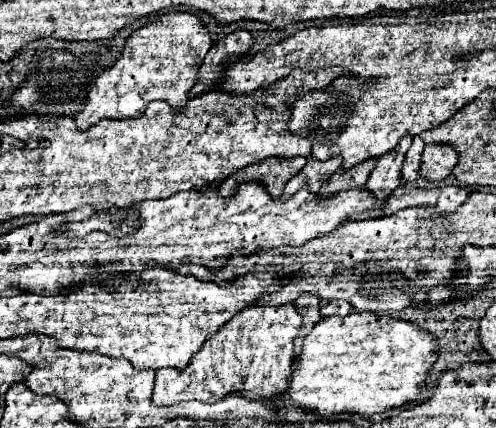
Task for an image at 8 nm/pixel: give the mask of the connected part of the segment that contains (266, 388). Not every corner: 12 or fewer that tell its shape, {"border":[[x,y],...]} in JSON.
{"border":[[292,304],[244,308],[152,404],[214,404],[288,388]]}

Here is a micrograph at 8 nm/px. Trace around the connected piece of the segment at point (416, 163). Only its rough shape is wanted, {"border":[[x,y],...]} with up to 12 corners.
{"border":[[414,138],[404,158],[402,180],[420,178],[424,142]]}

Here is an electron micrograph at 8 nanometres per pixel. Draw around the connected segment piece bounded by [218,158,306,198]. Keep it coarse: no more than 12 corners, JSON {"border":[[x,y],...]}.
{"border":[[268,158],[234,172],[218,192],[230,196],[240,184],[258,182],[278,198],[306,158]]}

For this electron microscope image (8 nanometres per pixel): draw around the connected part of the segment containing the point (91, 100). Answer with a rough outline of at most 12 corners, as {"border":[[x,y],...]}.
{"border":[[172,12],[126,40],[74,114],[140,118],[152,100],[180,112],[212,38]]}

